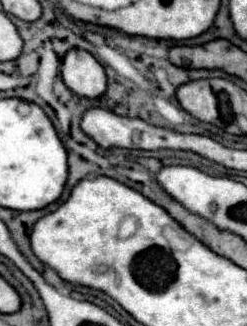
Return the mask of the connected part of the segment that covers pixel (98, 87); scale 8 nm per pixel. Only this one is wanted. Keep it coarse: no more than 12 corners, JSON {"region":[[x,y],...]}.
{"region":[[84,49],[62,59],[62,79],[80,97],[106,93],[104,67]]}

